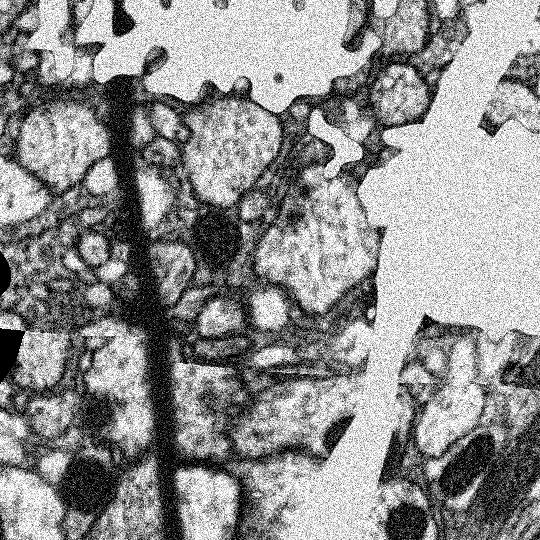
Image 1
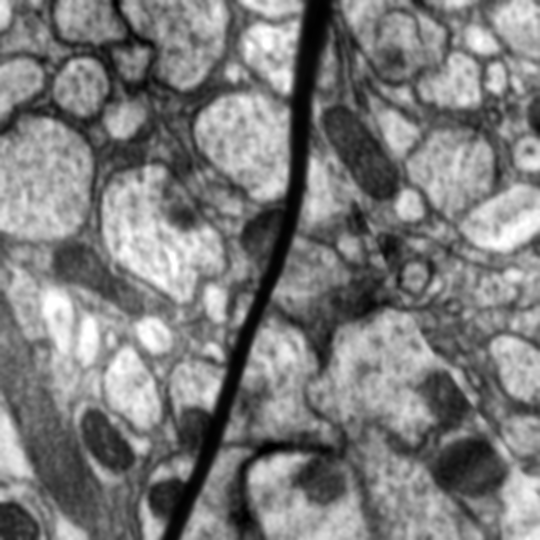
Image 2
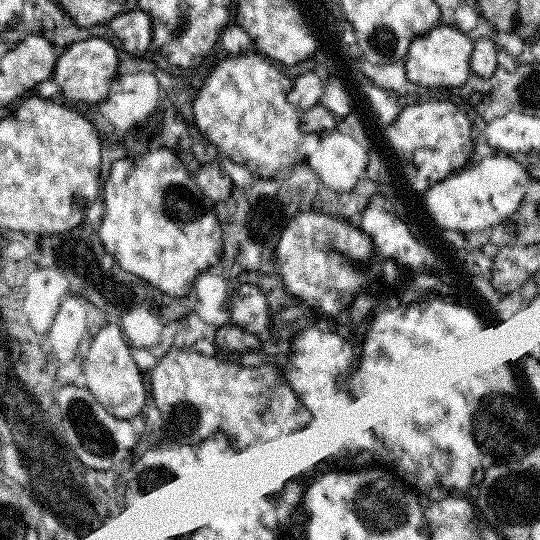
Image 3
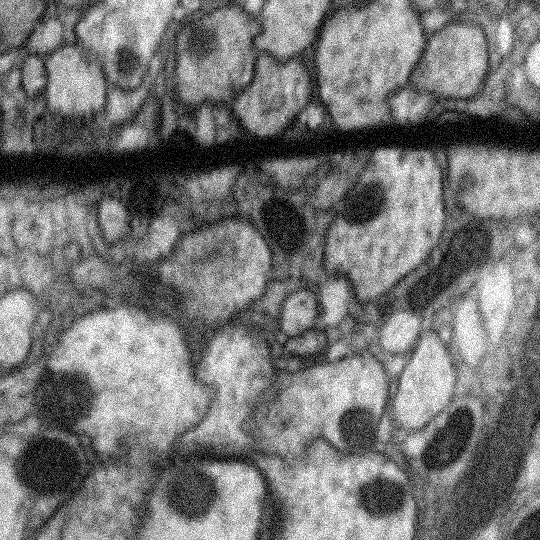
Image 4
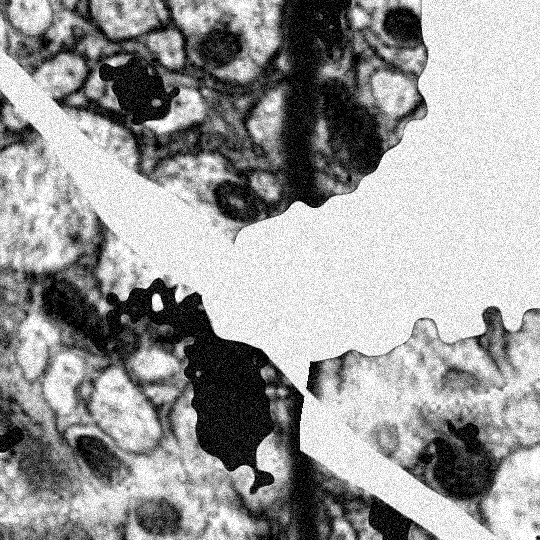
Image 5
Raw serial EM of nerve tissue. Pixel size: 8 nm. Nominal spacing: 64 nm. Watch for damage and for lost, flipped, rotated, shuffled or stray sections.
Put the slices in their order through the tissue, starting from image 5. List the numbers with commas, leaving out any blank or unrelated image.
5, 3, 4, 2, 1

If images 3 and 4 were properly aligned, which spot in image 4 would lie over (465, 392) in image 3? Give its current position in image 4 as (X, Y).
(103, 369)

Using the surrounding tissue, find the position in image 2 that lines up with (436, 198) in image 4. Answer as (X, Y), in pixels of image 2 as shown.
(106, 215)

